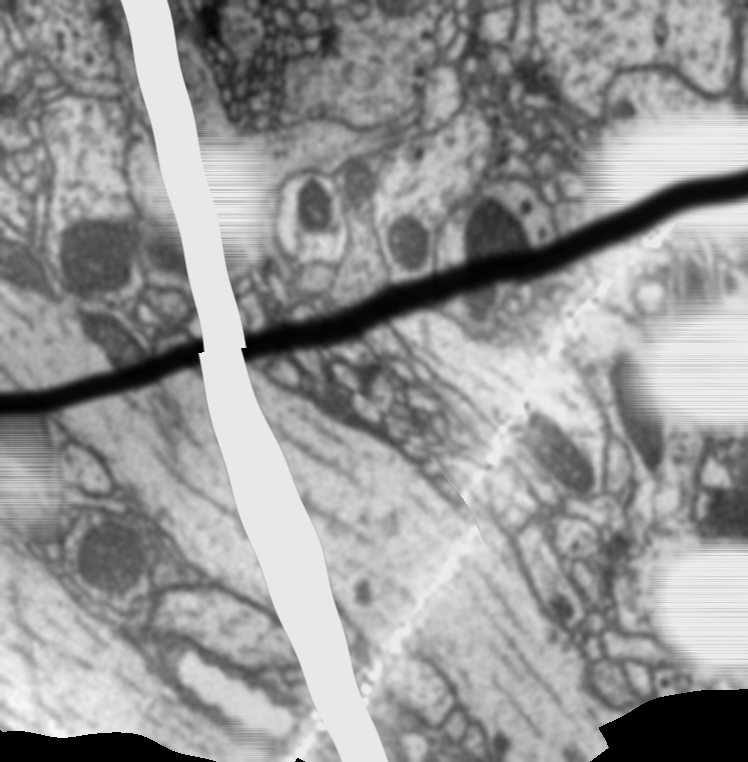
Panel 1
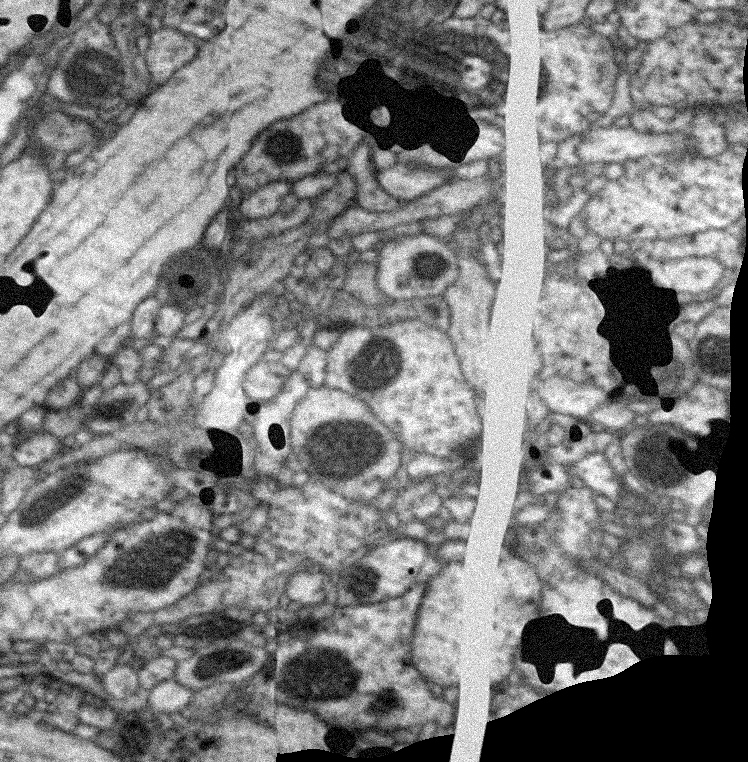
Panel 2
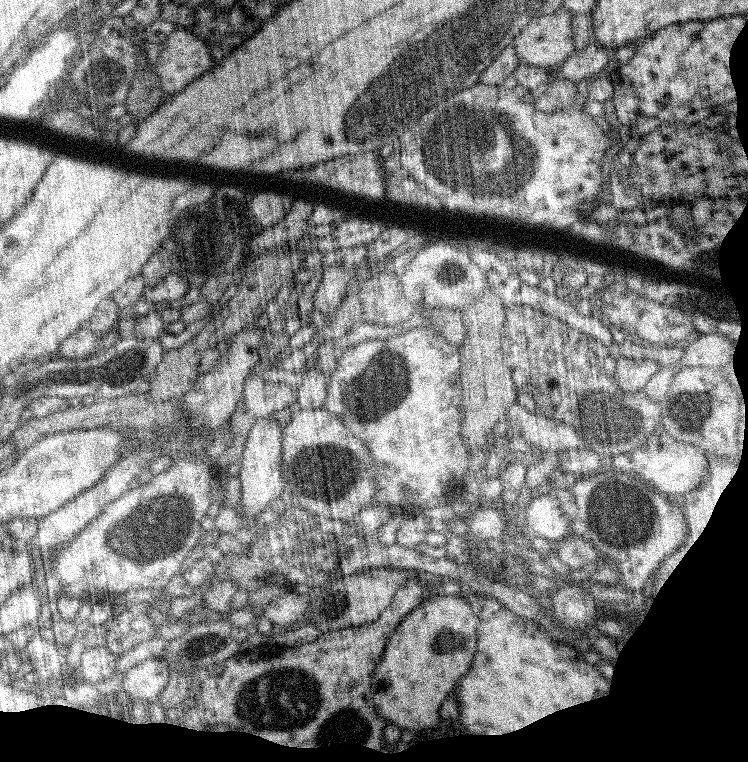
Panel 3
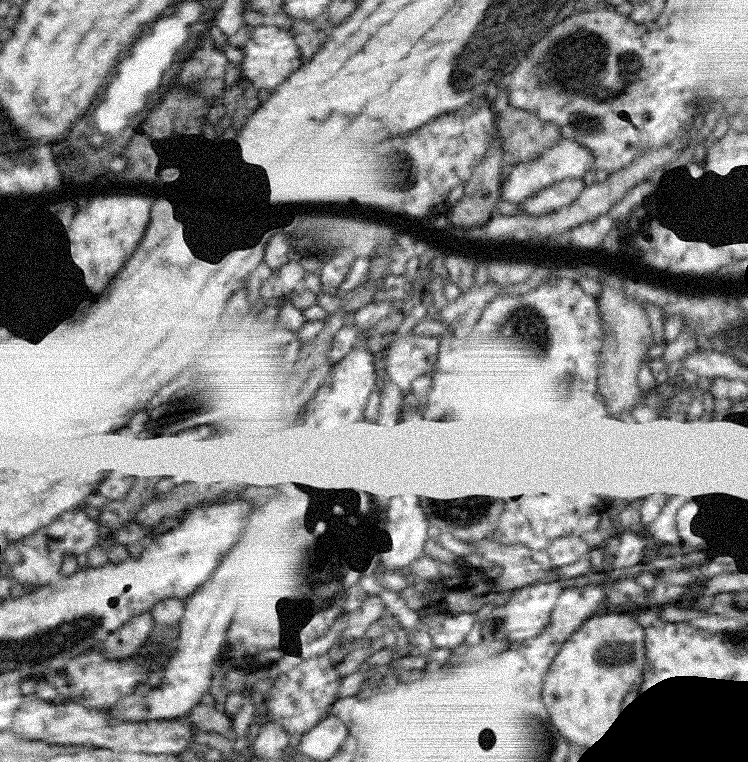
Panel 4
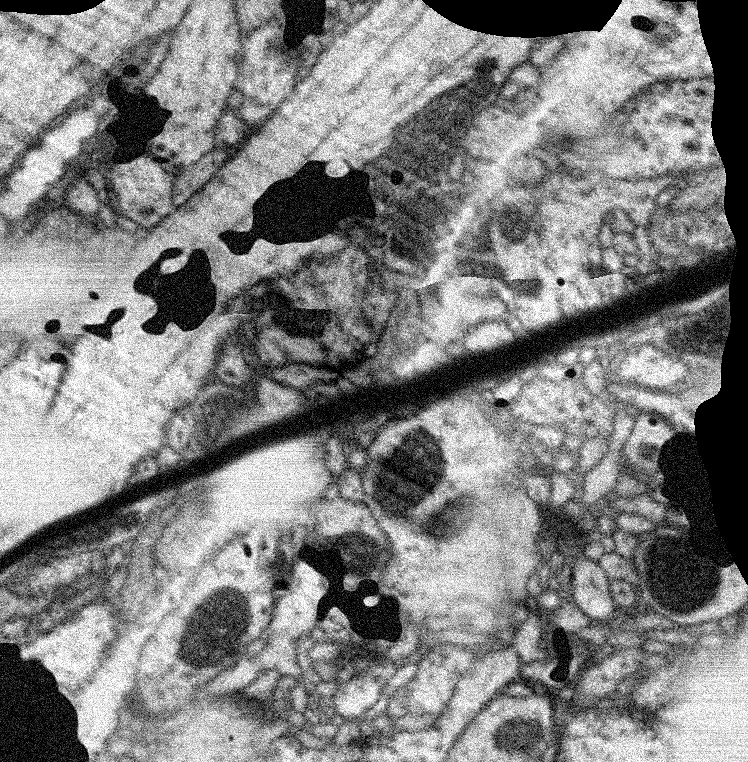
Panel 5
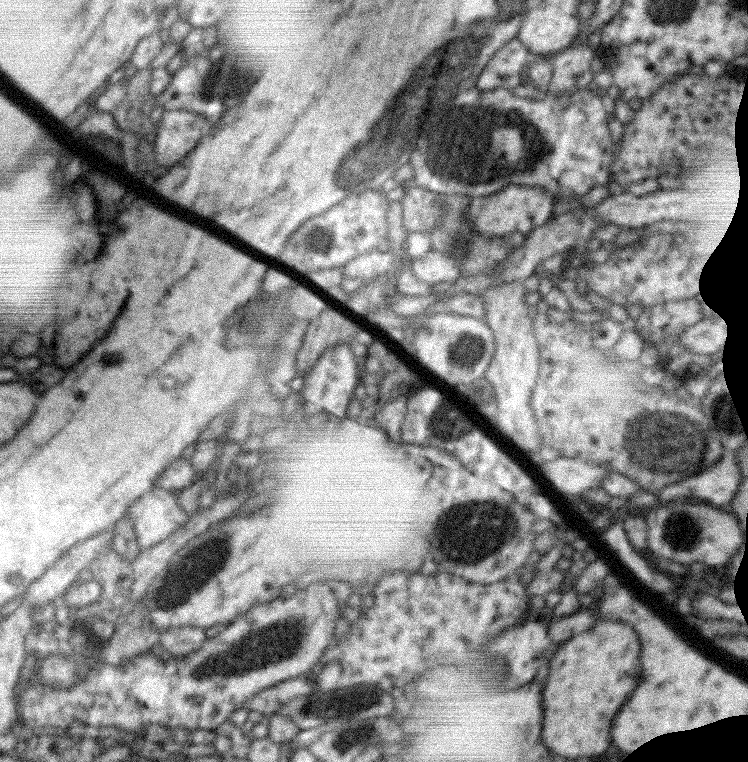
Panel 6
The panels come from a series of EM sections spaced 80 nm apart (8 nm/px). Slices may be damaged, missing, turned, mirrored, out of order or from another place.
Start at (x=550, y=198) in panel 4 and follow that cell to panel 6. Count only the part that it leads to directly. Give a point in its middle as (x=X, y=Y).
(x=434, y=267)

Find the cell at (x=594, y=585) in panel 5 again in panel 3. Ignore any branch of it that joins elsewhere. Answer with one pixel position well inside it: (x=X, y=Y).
(x=547, y=519)

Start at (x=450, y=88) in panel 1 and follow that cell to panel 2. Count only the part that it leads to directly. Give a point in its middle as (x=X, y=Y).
(x=561, y=396)

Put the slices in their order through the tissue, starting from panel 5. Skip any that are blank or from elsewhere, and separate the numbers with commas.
5, 4, 3, 2, 6, 1

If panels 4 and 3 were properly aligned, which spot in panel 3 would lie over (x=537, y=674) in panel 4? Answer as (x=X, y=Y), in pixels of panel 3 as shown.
(x=366, y=662)

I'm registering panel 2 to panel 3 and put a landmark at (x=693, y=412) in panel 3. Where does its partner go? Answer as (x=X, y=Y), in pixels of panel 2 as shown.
(x=725, y=355)

